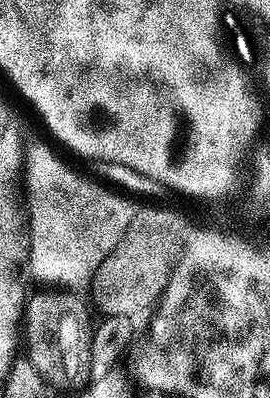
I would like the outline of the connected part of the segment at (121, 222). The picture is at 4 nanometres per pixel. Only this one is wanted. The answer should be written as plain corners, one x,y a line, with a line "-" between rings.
29,144
25,150
23,168
23,192
29,195
27,200
27,235
29,237
29,255
27,272
38,280
38,285
52,286
57,290
88,289
93,276
99,270
103,258
115,250
123,238
127,226
131,226
134,205
129,205
121,196
116,196
109,188
80,176
73,168
68,168
45,144

